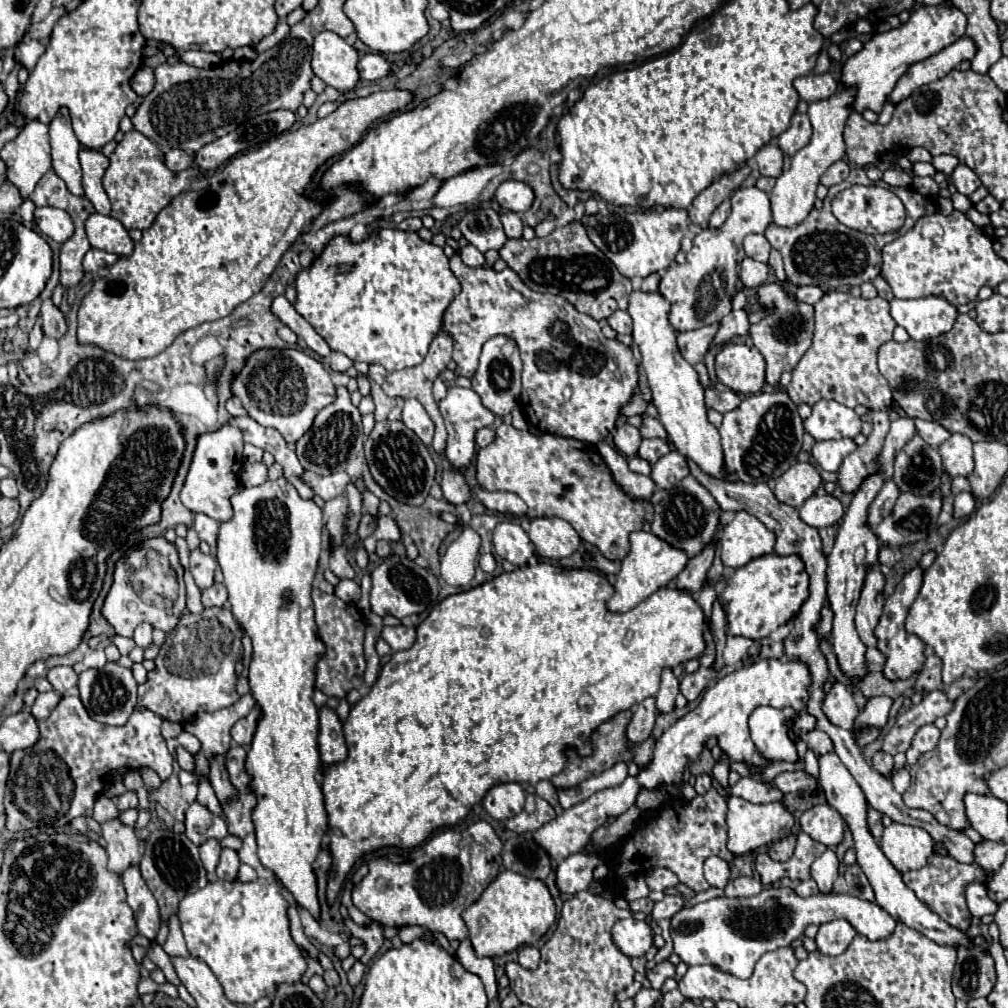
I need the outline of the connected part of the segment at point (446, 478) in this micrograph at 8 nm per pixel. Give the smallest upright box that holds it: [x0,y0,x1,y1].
[441,469,471,505]

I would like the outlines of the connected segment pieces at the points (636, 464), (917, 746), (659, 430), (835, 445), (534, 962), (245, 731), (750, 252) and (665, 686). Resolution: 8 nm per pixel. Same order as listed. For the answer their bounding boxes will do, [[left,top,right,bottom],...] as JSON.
[[629,455,651,475],[907,725,939,765],[641,415,667,437],[811,439,857,471],[519,947,539,969],[231,707,261,749],[743,235,771,263],[657,669,679,713]]

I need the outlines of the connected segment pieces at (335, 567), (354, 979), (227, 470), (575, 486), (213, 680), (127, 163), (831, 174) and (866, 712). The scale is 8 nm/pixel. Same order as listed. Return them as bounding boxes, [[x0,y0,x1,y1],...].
[[329,544,355,579],[347,961,365,987],[181,425,243,523],[475,425,653,561],[139,607,243,723],[103,131,209,229],[821,161,851,187],[857,697,893,727]]

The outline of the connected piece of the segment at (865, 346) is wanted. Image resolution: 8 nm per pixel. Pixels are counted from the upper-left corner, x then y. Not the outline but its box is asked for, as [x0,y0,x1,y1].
[787,291,895,411]

